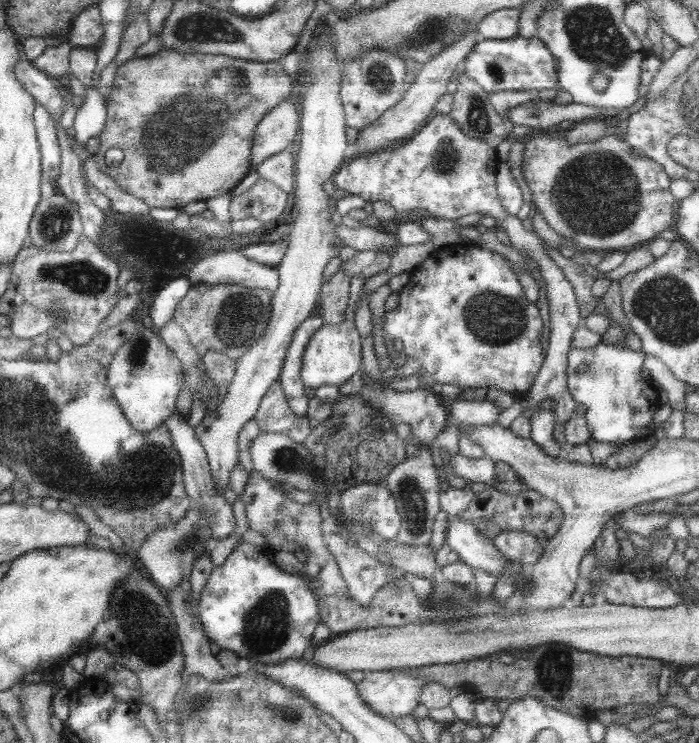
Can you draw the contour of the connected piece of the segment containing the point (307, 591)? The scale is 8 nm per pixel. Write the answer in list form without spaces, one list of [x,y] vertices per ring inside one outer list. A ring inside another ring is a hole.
[[[238,543],[237,547],[229,554],[226,561],[222,565],[218,565],[210,574],[209,580],[206,582],[205,588],[201,591],[200,606],[198,608],[198,616],[202,622],[203,628],[210,638],[210,642],[219,646],[221,649],[231,650],[238,658],[245,660],[255,660],[259,664],[271,664],[285,662],[285,660],[295,660],[300,658],[303,651],[312,645],[312,634],[314,628],[320,623],[318,617],[317,597],[318,593],[311,585],[308,585],[298,574],[287,573],[280,569],[273,561],[273,553],[269,553],[262,547],[253,547],[249,543]]]

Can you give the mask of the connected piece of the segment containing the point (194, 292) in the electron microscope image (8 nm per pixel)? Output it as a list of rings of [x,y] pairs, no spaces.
[[[198,283],[177,307],[174,320],[177,326],[187,331],[199,354],[204,356],[219,351],[237,361],[263,334],[270,309],[271,294],[266,290],[236,284]]]

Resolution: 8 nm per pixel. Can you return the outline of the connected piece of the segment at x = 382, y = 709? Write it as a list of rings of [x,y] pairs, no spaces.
[[[413,669],[364,672],[363,680],[355,682],[355,689],[375,715],[387,720],[403,718],[418,705],[421,686],[427,682],[421,674],[409,670]]]

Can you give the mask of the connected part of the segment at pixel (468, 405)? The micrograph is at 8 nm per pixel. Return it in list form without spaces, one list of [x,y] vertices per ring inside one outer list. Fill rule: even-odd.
[[[463,397],[451,400],[451,413],[448,416],[454,418],[457,423],[478,426],[481,424],[496,424],[496,418],[501,409],[491,401],[465,400]]]

